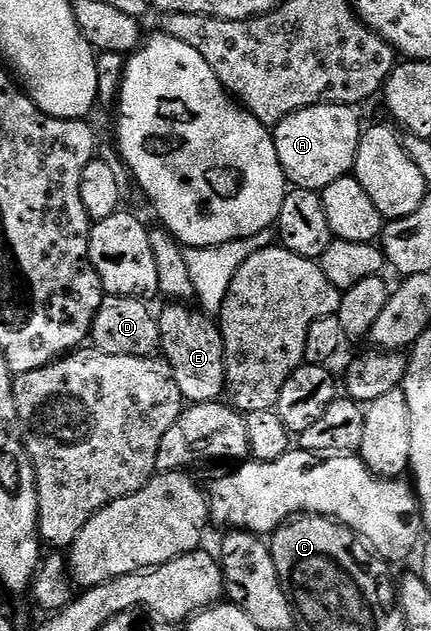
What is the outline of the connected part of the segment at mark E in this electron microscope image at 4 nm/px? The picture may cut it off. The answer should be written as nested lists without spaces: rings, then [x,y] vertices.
[[[168,304],[165,307],[158,314],[159,353],[170,364],[170,368],[174,368],[174,380],[178,380],[178,389],[185,403],[217,401],[226,390],[224,337],[219,325],[207,313],[199,309],[191,310],[191,305]]]

